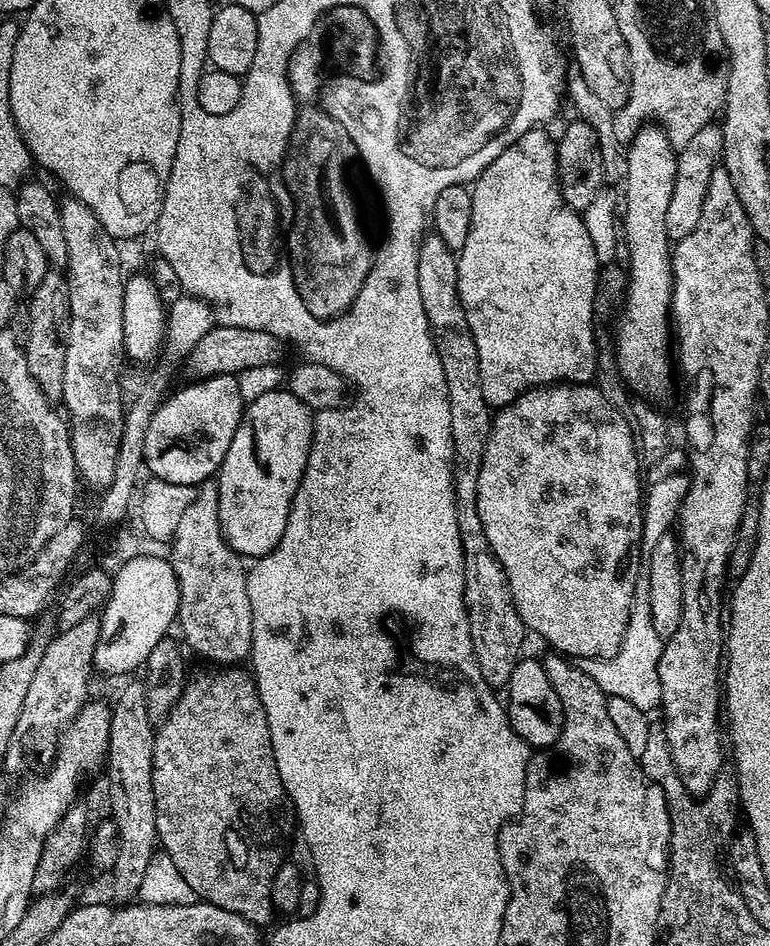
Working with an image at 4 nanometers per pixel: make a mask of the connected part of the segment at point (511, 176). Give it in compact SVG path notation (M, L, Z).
M537 126L530 129L526 134L522 134L522 138L518 138L506 150L502 150L502 154L498 154L498 158L494 162L490 162L490 166L486 166L484 173L471 185L472 217L470 218L470 234L466 234L466 246L459 248L456 257L456 265L458 266L458 294L460 295L462 306L466 310L466 322L470 322L470 334L474 334L474 346L478 346L478 366L480 367L480 381L482 382L482 398L486 398L489 409L492 410L499 410L505 404L514 402L521 392L526 392L529 388L539 388L546 384L586 384L593 379L592 375L596 372L596 328L592 325L592 315L596 312L596 286L598 290L602 261L594 254L594 242L590 242L590 234L586 234L583 215L568 207L560 194L560 184L556 180L556 140L553 137L548 137L544 131L543 127Z

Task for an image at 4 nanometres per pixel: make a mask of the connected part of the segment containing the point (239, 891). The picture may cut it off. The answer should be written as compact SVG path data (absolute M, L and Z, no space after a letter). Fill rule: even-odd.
M216 666L213 672L200 672L185 683L178 702L170 710L166 719L159 721L155 729L154 758L152 759L152 785L154 786L154 810L156 811L156 838L163 855L178 866L178 874L186 878L190 890L205 904L222 906L222 910L230 910L230 914L238 914L252 924L265 926L274 917L272 906L272 883L274 874L286 863L284 847L288 844L288 816L284 813L286 793L284 783L278 774L278 766L272 749L270 726L266 718L266 710L262 706L262 698L256 689L256 681L251 671L240 666Z

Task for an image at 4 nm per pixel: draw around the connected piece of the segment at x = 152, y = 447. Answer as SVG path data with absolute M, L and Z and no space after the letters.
M206 376L192 382L196 384L190 385L185 392L172 392L161 401L149 420L144 450L144 467L157 481L199 486L219 473L226 450L230 450L230 442L234 442L234 430L238 430L238 422L244 417L246 396L240 393L238 381L236 376Z

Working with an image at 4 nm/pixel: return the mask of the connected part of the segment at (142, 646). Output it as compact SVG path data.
M160 554L142 555L130 559L112 576L112 589L100 618L100 641L94 650L92 667L104 676L124 676L143 669L150 650L158 646L173 631L178 614L178 580L172 565Z

